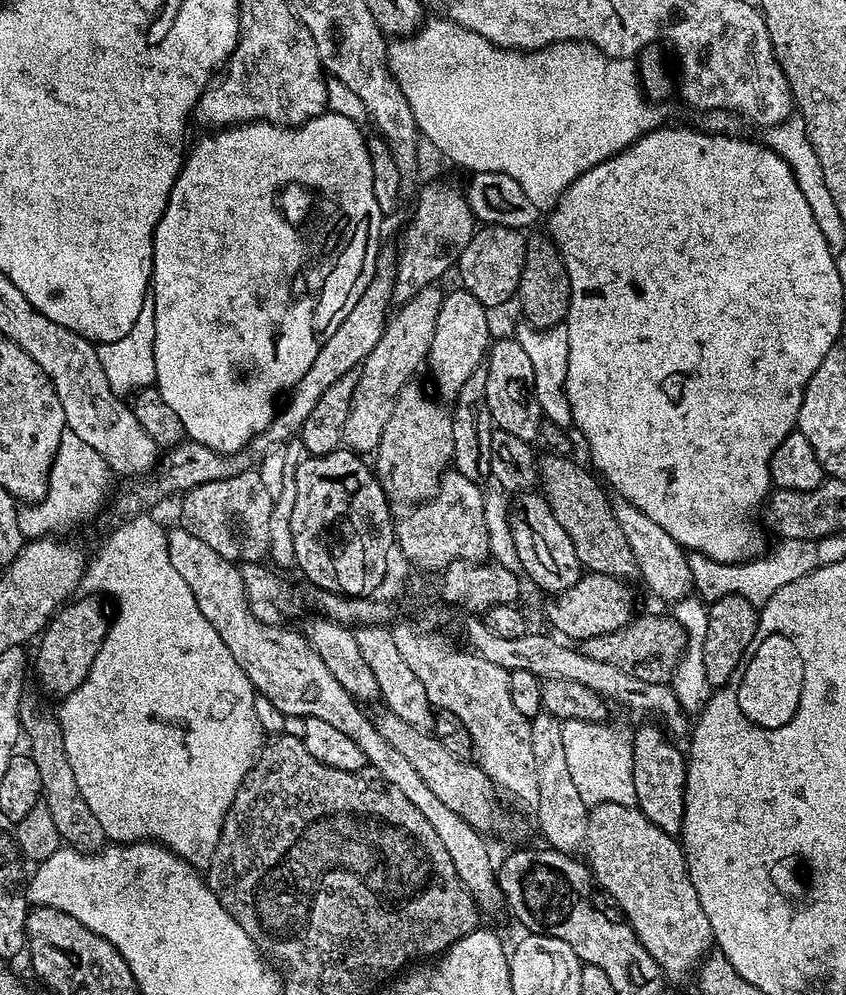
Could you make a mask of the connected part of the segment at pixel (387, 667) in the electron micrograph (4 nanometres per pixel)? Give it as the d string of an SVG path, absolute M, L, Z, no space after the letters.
M370 625L357 627L355 633L358 638L358 650L362 650L362 658L366 658L366 663L370 666L375 681L378 682L383 707L389 712L398 714L402 722L410 722L410 726L431 729L434 724L434 709L426 698L426 686L418 682L414 670L410 670L410 665L402 659L391 631L384 626Z

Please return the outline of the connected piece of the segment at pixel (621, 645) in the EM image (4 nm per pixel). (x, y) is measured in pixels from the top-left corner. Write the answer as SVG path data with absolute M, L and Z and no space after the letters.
M637 615L626 626L614 630L610 634L598 634L598 638L590 638L579 645L578 651L586 658L595 662L609 663L616 666L623 673L628 674L640 683L668 684L676 672L678 662L684 657L684 649L688 646L688 639L682 626L671 615L668 616L640 616Z

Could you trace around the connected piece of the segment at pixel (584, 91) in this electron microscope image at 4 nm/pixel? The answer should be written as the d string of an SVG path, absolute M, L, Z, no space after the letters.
M447 18L439 19L427 19L412 35L397 37L388 46L388 65L391 68L391 74L410 102L410 108L414 111L414 118L418 122L421 137L425 141L429 140L446 159L453 160L458 167L468 168L469 173L510 174L510 178L514 178L514 182L518 182L518 186L522 186L526 198L530 198L530 202L534 202L537 210L555 208L564 191L579 176L586 174L586 170L590 170L594 166L606 162L614 154L626 150L639 136L645 136L647 132L661 127L660 112L656 109L659 107L646 99L640 86L640 73L637 65L631 59L618 56L608 57L606 53L599 52L593 44L575 40L566 40L562 44L550 44L547 48L525 54L507 48L499 48L497 44L492 44L486 38L482 38L470 30L458 27Z

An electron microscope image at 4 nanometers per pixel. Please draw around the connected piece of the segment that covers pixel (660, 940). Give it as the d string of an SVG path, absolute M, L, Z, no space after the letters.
M598 804L590 812L584 848L588 852L587 867L600 891L623 912L638 942L646 946L650 958L658 962L665 977L695 973L714 941L710 918L706 918L706 910L702 910L702 902L698 902L698 890L694 890L688 877L688 864L684 861L684 849L679 839L669 832L658 830L658 826L651 824L635 806L627 808L621 804Z

